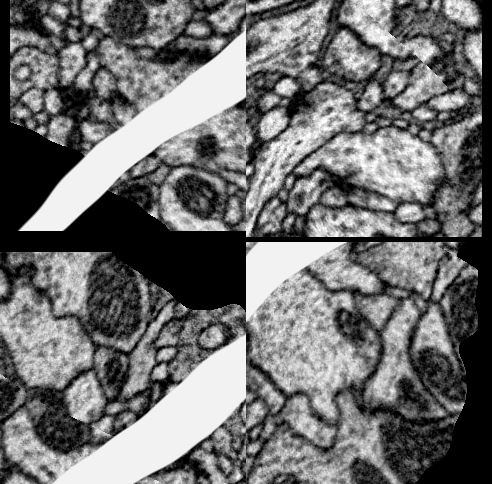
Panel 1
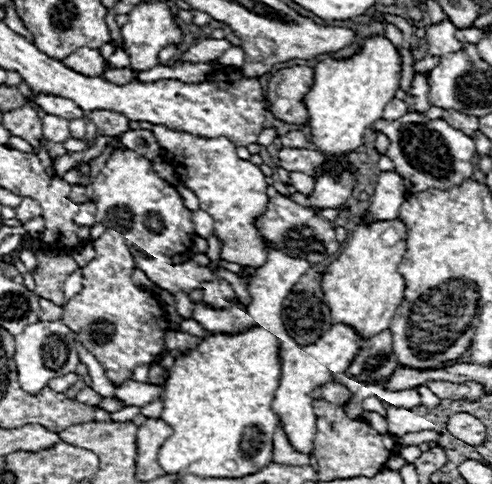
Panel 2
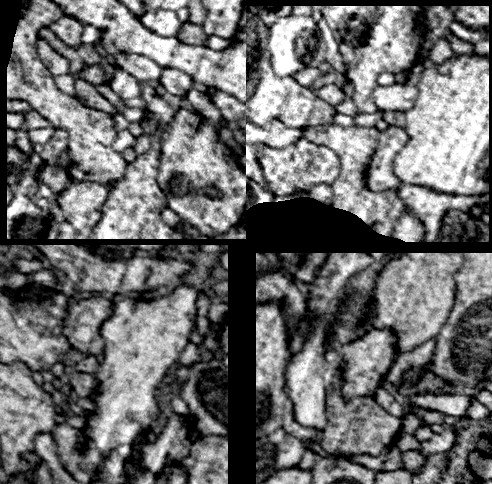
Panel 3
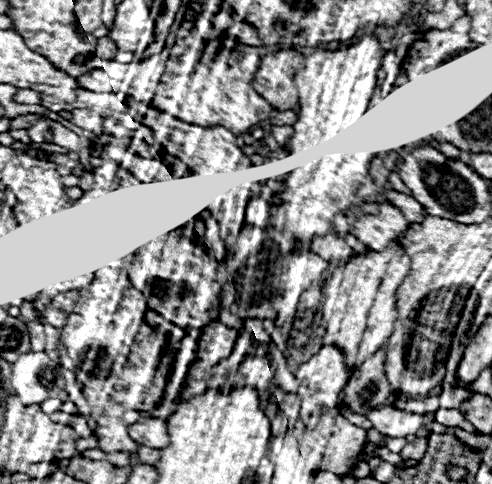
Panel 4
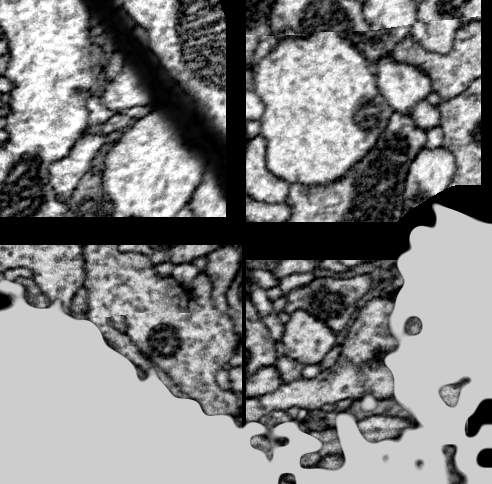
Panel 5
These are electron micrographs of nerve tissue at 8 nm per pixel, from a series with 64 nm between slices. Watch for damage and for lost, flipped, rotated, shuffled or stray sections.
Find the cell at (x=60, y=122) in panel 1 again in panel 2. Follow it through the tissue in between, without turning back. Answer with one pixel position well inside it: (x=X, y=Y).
(x=11, y=243)

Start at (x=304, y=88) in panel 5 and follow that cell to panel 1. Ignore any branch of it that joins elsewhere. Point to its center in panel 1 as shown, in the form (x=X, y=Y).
(x=300, y=333)

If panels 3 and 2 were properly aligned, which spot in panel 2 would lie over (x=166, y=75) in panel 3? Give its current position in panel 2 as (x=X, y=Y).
(x=93, y=116)

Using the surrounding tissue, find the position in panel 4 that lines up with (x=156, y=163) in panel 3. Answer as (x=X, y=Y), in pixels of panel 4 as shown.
(x=127, y=262)

